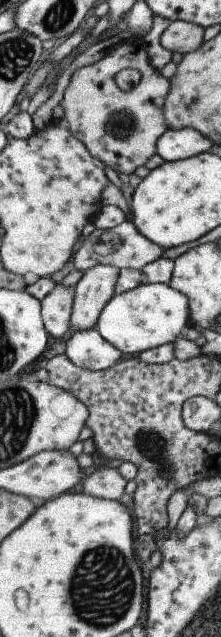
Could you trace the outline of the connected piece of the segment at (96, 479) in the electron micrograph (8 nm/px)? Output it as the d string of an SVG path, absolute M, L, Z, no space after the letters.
M96 468L82 484L83 494L95 498L119 500L127 482L121 477L117 468Z

